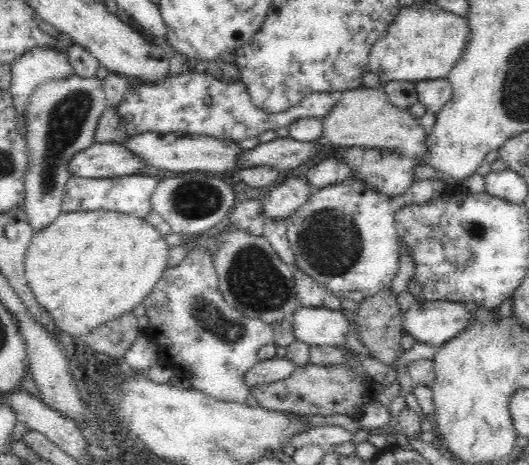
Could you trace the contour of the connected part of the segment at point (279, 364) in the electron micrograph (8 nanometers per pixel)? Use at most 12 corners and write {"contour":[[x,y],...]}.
{"contour":[[287,357],[259,361],[245,374],[245,385],[284,380],[295,372]]}

